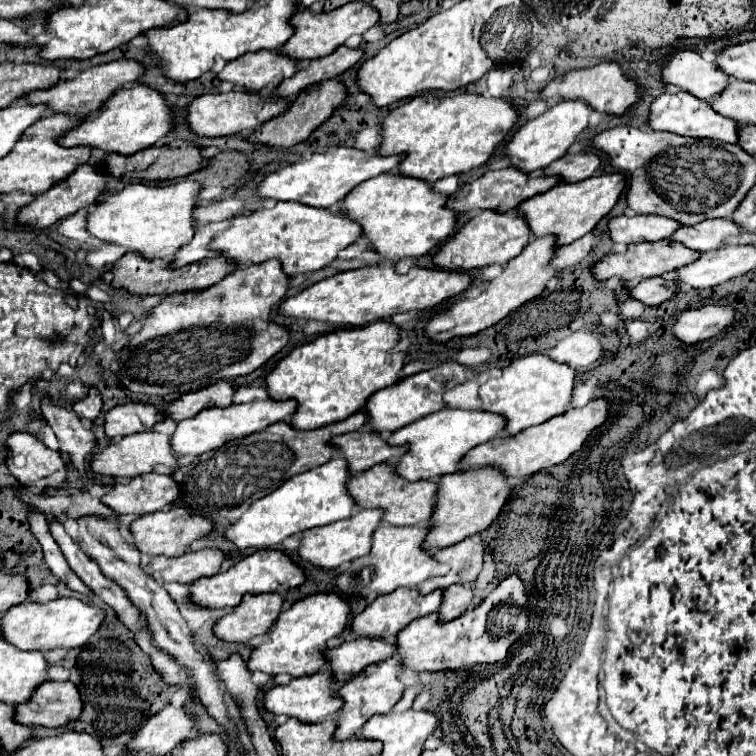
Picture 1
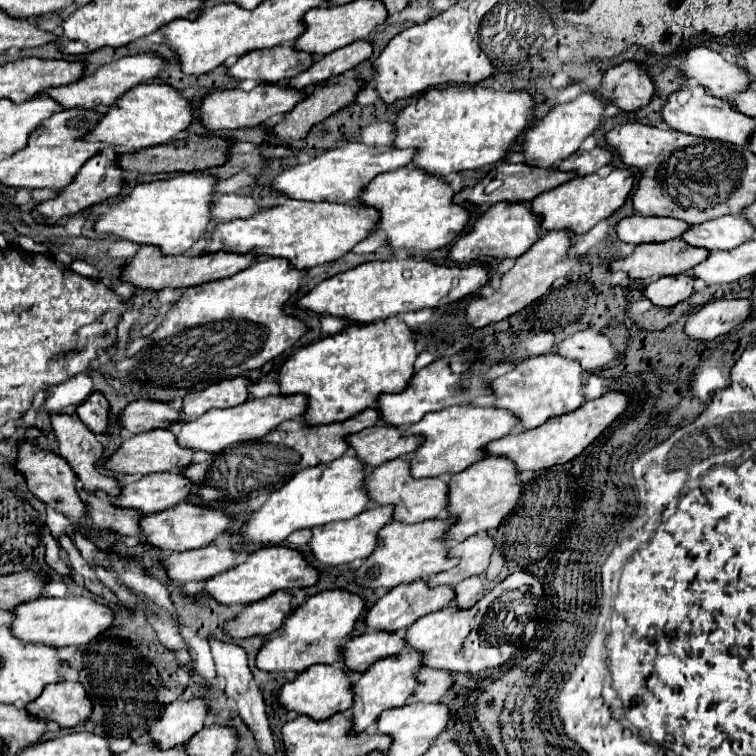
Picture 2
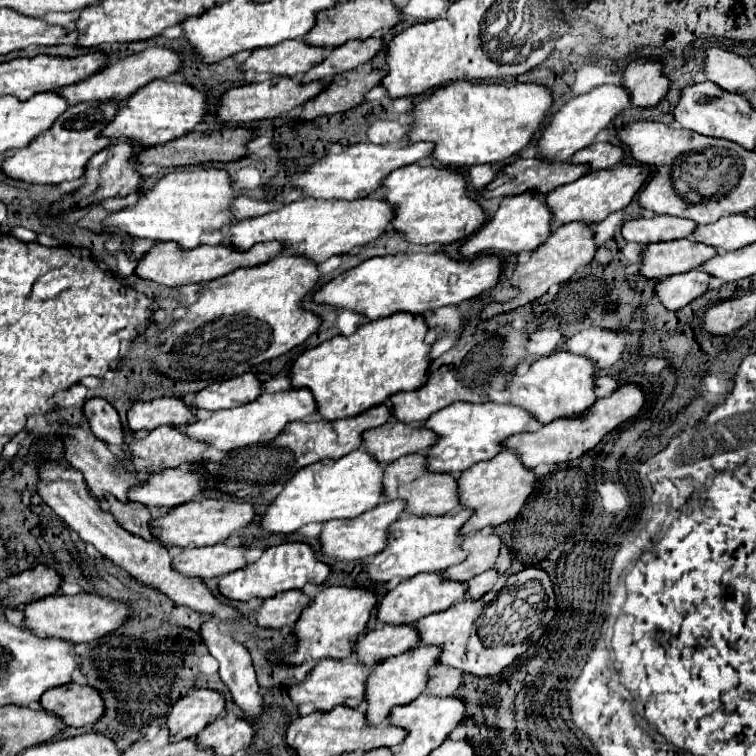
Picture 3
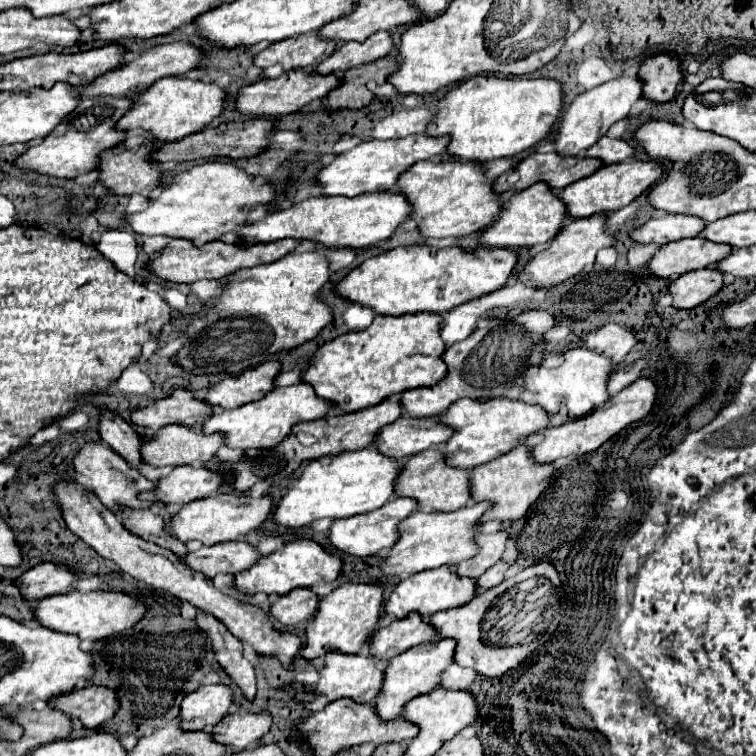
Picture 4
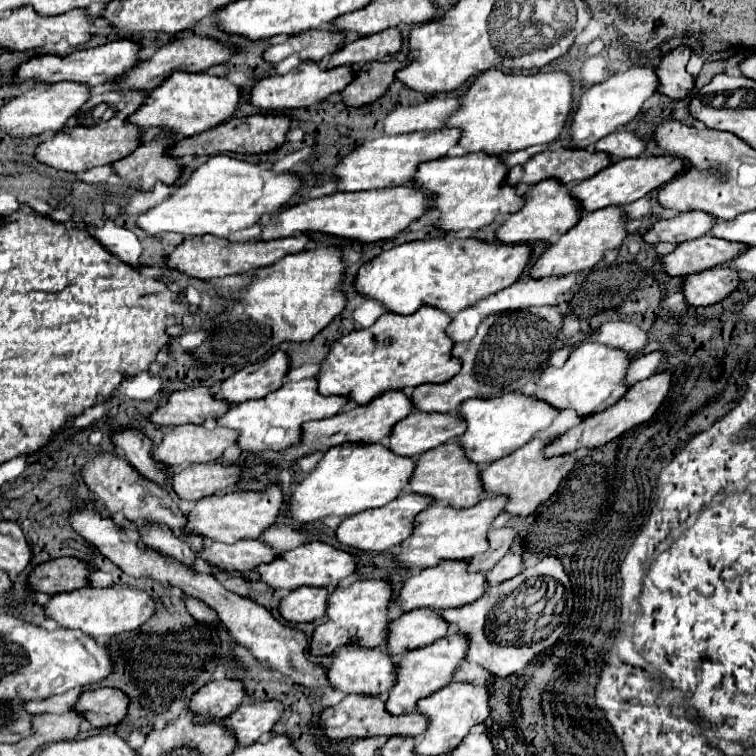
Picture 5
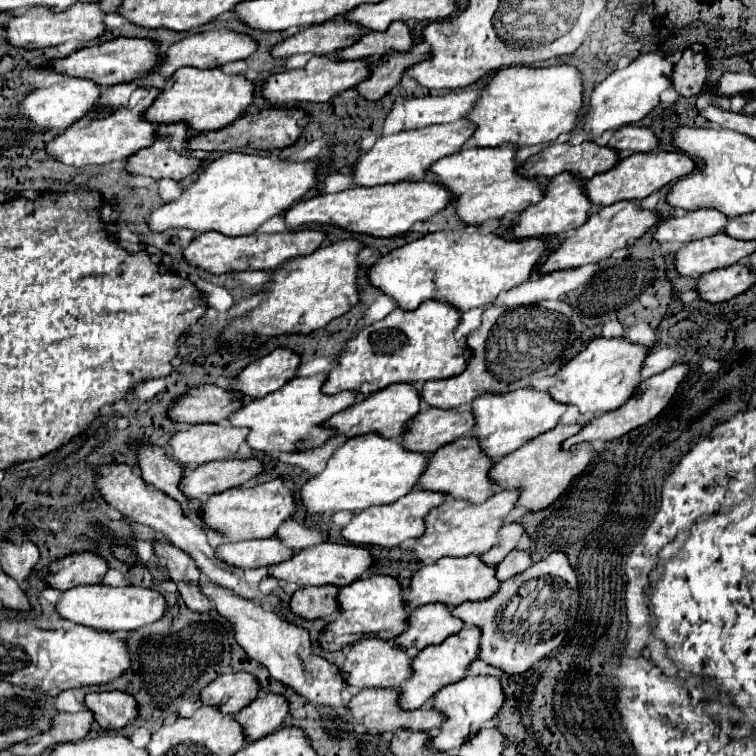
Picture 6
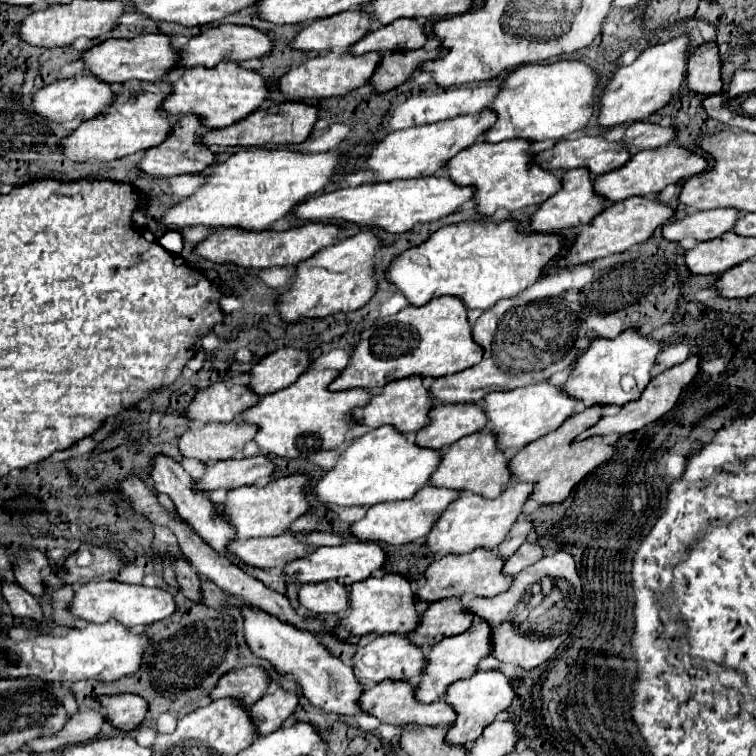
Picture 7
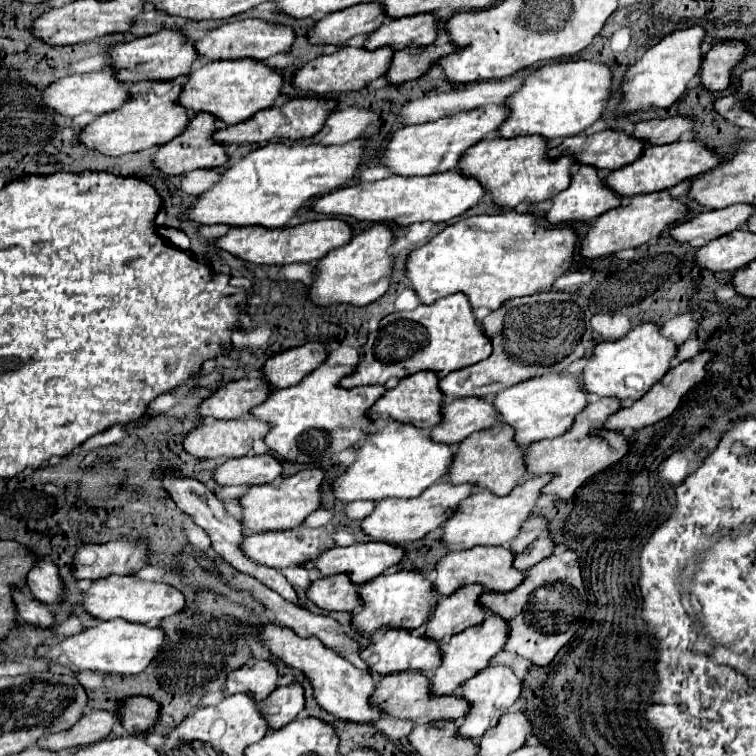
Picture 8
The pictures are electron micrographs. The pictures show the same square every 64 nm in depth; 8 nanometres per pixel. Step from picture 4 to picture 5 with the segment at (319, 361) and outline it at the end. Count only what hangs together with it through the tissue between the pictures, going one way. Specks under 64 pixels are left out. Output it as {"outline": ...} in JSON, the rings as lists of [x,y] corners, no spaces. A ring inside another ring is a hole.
{"outline":[[[420,306],[414,314],[408,316],[386,312],[370,328],[354,330],[332,344],[332,350],[318,372],[318,392],[322,396],[344,394],[350,396],[350,400],[356,400],[358,404],[368,404],[372,398],[390,388],[412,388],[418,384],[450,380],[452,376],[456,376],[456,372],[460,372],[460,360],[452,356],[454,340],[446,334],[450,322],[452,318],[444,310],[438,310],[434,306]]]}

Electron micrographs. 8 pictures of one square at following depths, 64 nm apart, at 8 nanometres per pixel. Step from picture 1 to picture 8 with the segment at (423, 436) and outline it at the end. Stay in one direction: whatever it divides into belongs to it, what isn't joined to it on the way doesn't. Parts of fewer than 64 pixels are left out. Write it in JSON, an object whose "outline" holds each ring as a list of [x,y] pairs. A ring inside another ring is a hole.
{"outline":[[[548,374],[534,376],[532,380],[524,380],[516,386],[510,386],[496,394],[492,404],[502,414],[502,422],[516,428],[516,442],[520,446],[530,446],[532,442],[544,438],[556,438],[572,428],[572,420],[582,408],[588,406],[588,392],[580,388],[580,374]]]}

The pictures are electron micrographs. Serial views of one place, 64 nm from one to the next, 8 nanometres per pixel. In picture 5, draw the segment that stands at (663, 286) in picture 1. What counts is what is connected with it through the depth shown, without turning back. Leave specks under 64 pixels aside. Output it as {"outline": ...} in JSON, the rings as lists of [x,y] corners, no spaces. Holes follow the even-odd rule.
{"outline":[[[712,268],[688,276],[684,282],[684,296],[692,306],[710,306],[730,296],[740,282],[742,278],[734,268]]]}

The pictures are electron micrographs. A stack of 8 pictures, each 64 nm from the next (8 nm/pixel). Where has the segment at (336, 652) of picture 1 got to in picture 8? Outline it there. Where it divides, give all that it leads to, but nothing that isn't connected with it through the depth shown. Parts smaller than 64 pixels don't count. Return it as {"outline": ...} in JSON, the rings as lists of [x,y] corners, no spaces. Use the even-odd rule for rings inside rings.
{"outline":[[[480,584],[476,586],[464,586],[458,588],[454,594],[444,596],[432,614],[432,620],[426,624],[426,634],[438,642],[448,640],[450,636],[480,624],[486,614],[490,614],[484,604],[480,604],[484,588]]]}

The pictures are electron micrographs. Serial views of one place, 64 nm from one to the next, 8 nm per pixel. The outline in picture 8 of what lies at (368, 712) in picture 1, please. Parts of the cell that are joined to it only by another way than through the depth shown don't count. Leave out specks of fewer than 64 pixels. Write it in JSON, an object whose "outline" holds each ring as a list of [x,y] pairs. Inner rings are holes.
{"outline":[[[488,616],[482,624],[476,624],[472,628],[466,628],[464,632],[452,636],[442,644],[442,664],[430,678],[432,692],[434,694],[454,694],[464,680],[470,680],[490,664],[490,660],[504,650],[504,644],[508,640],[508,622],[500,620],[498,616]]]}

